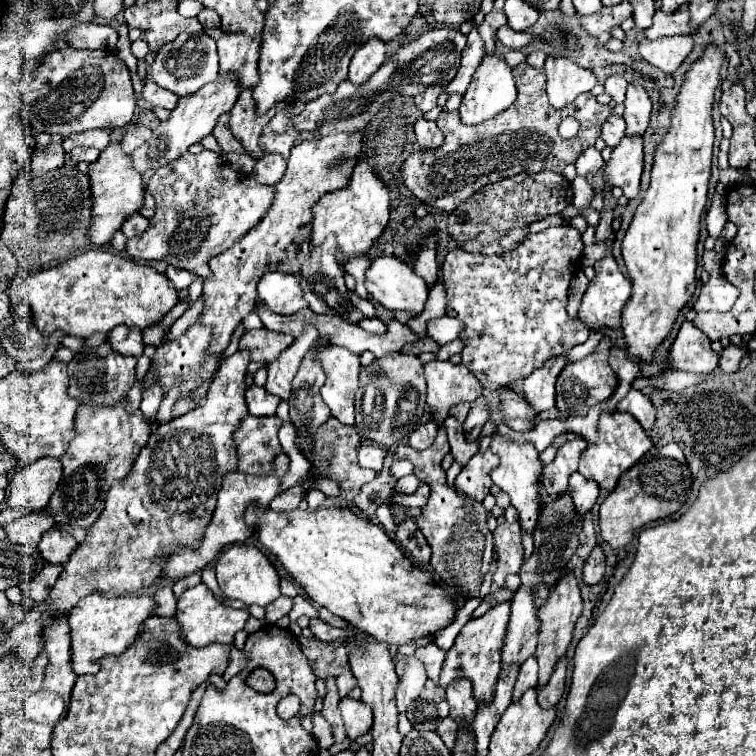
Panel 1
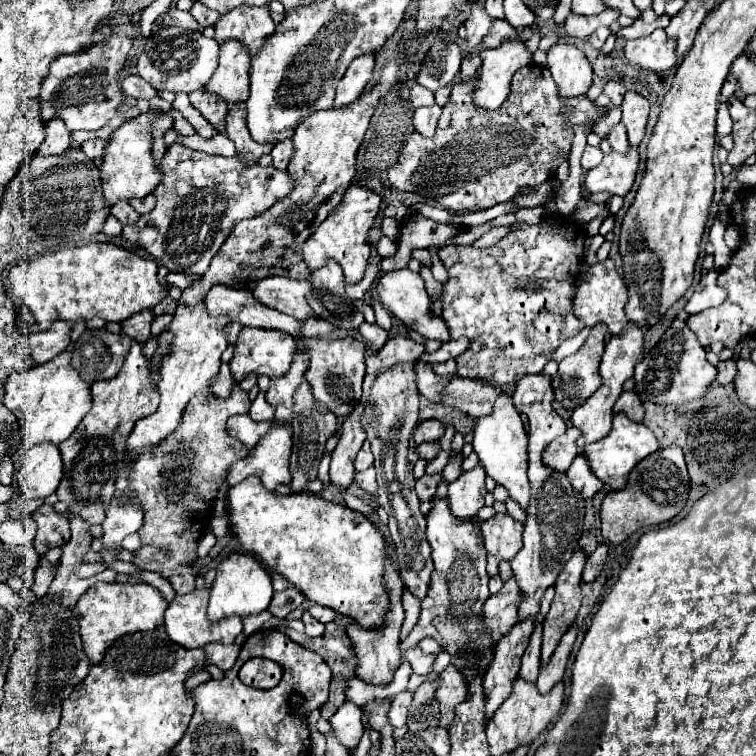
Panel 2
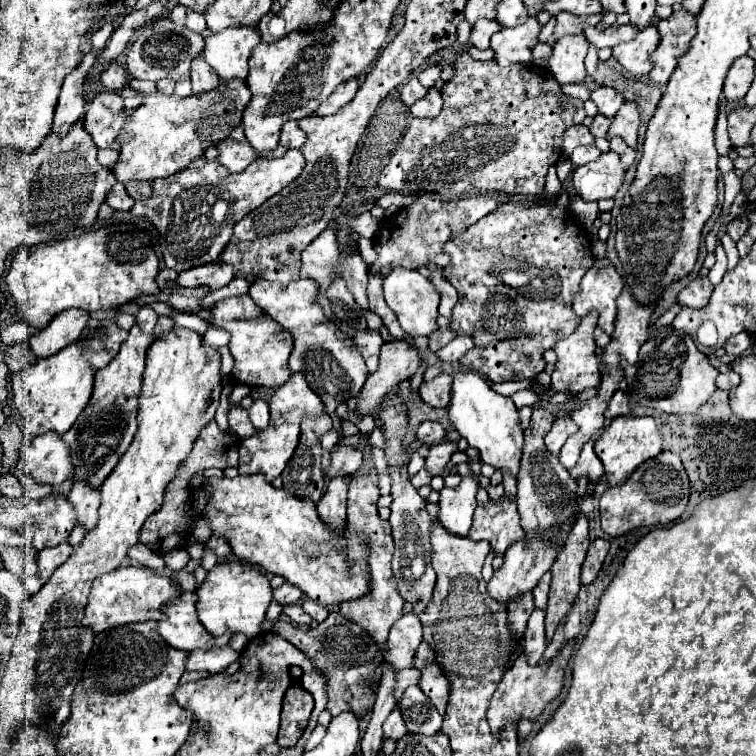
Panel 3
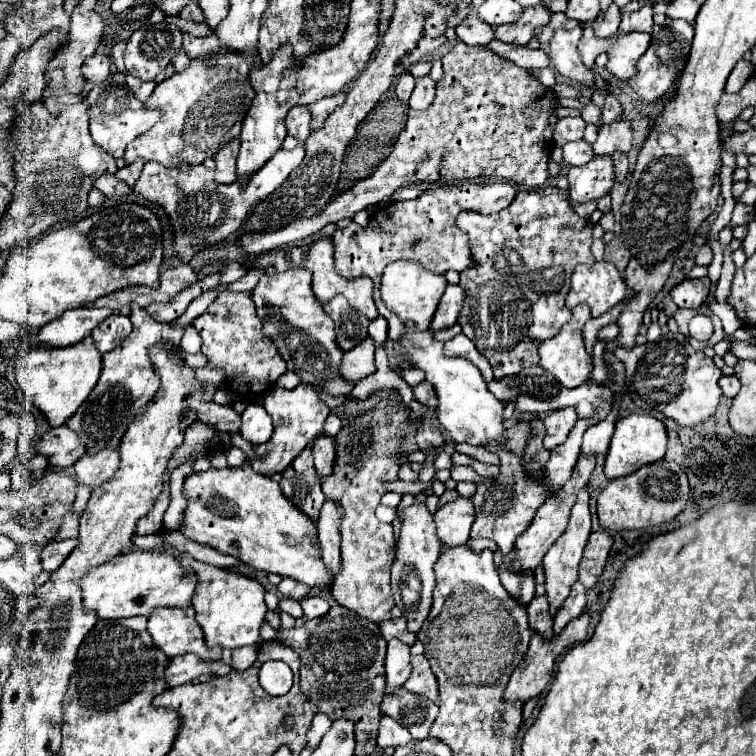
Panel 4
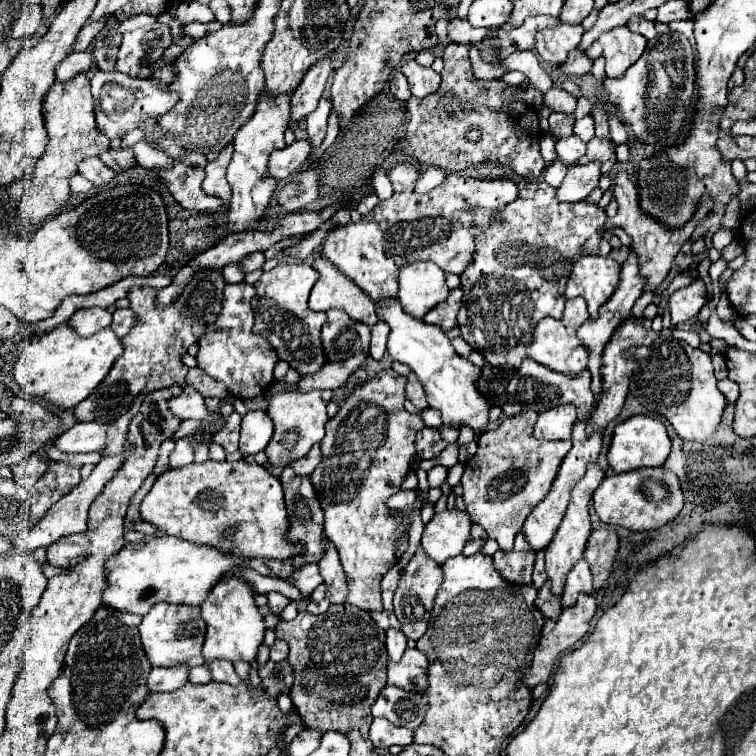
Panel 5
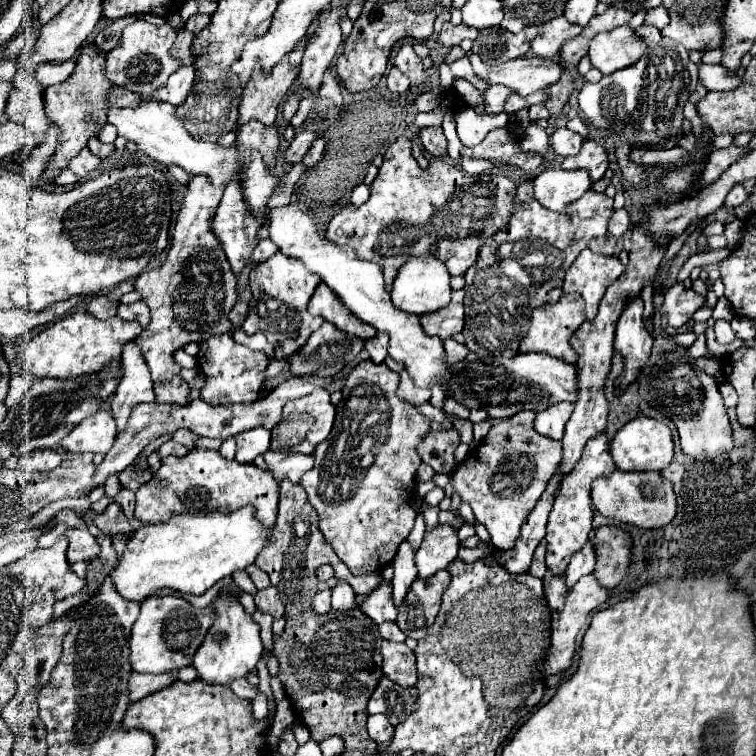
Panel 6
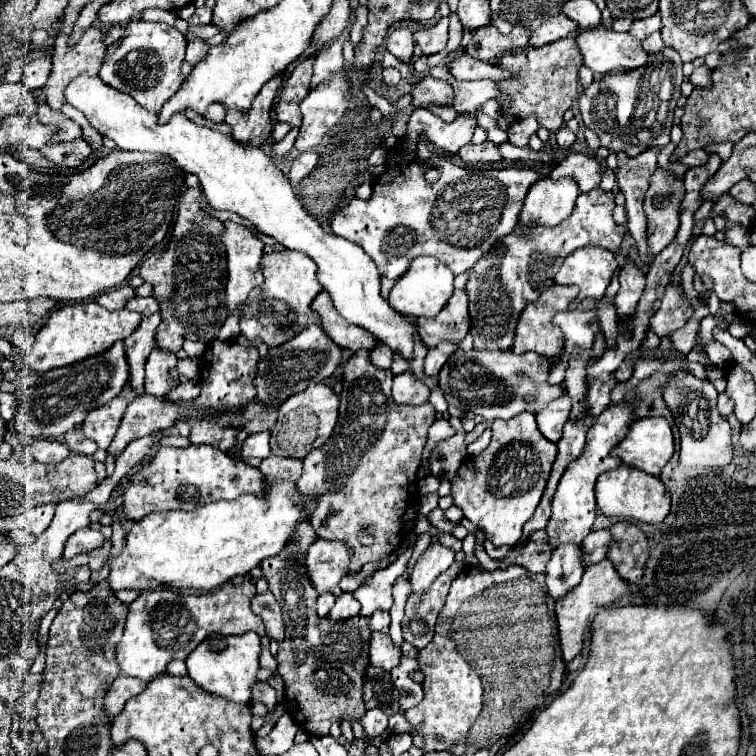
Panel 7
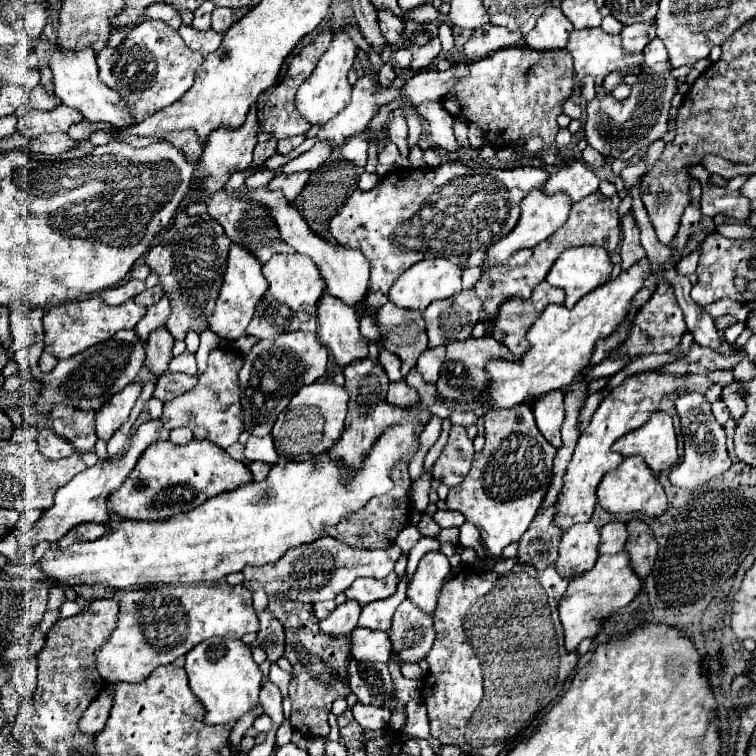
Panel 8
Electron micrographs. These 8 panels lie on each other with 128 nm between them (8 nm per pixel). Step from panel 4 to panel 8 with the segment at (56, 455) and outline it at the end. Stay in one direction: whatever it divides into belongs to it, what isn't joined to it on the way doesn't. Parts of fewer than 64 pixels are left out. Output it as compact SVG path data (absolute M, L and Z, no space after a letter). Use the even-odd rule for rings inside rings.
M128 384L122 392L112 396L98 412L96 412L96 434L98 438L110 440L112 434L128 420L136 400L140 398L142 386Z

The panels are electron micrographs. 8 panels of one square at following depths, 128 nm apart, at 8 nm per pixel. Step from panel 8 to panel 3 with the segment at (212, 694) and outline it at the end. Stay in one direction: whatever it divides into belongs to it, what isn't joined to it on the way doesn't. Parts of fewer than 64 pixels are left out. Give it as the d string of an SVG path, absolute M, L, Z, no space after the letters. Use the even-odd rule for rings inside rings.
M184 549L173 550L162 556L166 566L172 571L179 571L179 566L187 564L186 559L183 558L189 558L187 551ZM220 562L208 574L206 580L196 588L196 612L202 626L212 636L222 636L224 632L244 634L248 640L260 634L260 624L266 618L266 608L272 600L272 588L268 578L246 562Z

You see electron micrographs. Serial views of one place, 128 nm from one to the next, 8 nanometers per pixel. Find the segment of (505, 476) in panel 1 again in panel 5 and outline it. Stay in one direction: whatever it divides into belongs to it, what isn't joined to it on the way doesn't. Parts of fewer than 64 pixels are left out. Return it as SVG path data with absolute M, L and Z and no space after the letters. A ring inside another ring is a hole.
M382 298L376 302L376 312L382 322L390 326L388 336L388 352L396 362L410 366L410 370L418 376L424 392L428 396L428 404L442 414L444 424L454 424L460 428L468 424L472 430L482 430L488 422L490 404L486 398L476 390L476 380L480 376L480 368L472 362L460 358L450 344L450 338L436 326L430 326L414 316L408 316L396 298Z

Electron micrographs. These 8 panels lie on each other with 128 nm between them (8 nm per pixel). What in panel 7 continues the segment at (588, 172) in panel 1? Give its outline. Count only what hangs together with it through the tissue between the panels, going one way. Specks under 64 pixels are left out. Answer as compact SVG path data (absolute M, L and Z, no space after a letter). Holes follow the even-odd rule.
M562 126L562 128L556 132L556 146L558 146L558 148L568 148L568 146L572 146L574 140L576 140L576 134L574 134L570 128L566 128L566 126Z

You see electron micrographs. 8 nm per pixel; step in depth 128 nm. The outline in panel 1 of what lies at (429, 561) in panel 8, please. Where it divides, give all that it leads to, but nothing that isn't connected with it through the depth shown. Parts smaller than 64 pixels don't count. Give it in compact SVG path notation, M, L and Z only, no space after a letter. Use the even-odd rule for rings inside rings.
M490 450L474 454L454 482L456 492L468 496L470 500L482 502L492 486L490 470L496 466L498 466L498 458Z

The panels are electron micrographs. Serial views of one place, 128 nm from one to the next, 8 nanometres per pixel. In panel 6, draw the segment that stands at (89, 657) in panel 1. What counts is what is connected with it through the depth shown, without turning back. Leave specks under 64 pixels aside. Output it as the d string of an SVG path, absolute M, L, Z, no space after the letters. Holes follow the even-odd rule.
M248 504L238 508L236 512L208 512L204 516L190 516L190 514L176 514L164 524L144 524L140 526L128 540L124 556L116 570L112 572L112 582L116 592L126 600L142 602L158 588L172 588L182 594L204 594L216 582L226 576L232 576L236 570L246 570L254 564L256 556L270 544L272 530L260 524L254 516L254 508Z

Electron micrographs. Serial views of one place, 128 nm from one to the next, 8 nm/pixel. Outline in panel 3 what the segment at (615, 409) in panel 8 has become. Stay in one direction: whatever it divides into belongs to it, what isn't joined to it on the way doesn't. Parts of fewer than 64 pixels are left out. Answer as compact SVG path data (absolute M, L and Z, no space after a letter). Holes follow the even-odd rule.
M580 516L580 520L576 520L576 524L572 526L572 532L568 534L568 540L564 542L564 548L560 548L554 564L552 564L552 584L550 584L550 594L548 594L548 608L546 608L546 640L552 640L554 630L558 628L560 620L564 620L564 616L568 614L572 602L578 596L580 590L580 566L584 562L586 550L588 550L590 538L588 538L588 518Z

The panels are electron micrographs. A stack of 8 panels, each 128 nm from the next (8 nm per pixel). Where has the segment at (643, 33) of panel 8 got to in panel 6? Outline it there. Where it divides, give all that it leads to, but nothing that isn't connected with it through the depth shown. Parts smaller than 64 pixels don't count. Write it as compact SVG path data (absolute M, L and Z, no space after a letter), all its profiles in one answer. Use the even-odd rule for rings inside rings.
M660 6L660 8L654 8L654 10L650 10L650 12L646 14L644 26L656 26L658 30L662 30L668 22L670 22L670 16L668 16L666 8Z

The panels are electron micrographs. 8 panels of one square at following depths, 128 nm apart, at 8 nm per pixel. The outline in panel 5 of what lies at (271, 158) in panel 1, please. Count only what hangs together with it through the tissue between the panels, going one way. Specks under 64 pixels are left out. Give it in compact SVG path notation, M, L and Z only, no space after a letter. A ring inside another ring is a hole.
M330 56L320 58L316 64L312 64L312 68L308 68L300 86L292 94L292 102L290 102L292 120L298 122L298 120L306 118L316 108L318 100L322 98L322 92L324 92L330 72L332 72L332 58Z

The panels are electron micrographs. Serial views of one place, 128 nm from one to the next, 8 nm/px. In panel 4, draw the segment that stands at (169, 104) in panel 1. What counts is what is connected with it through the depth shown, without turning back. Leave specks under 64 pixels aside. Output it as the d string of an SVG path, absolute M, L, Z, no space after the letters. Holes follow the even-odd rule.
M102 54L88 56L88 60L84 62L84 68L82 68L82 76L86 80L86 88L102 84L112 72L110 66L112 66L112 62L110 62L108 56L102 56Z

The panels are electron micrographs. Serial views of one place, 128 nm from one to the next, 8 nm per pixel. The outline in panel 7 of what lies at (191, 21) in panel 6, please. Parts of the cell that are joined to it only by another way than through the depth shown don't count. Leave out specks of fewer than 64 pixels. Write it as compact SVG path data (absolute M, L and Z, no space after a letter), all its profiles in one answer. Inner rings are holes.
M202 6L202 8L196 8L194 16L190 18L190 24L192 26L198 26L198 24L210 24L212 20L212 10L208 6Z

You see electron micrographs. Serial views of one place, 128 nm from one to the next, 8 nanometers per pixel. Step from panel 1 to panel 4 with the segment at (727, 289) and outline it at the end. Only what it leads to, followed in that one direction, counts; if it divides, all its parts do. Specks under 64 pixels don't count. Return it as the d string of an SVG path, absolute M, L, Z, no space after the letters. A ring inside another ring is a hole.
M696 278L696 280L684 280L680 284L676 284L670 292L674 304L678 308L690 308L690 310L698 310L706 298L708 298L708 286L710 280L708 278Z

